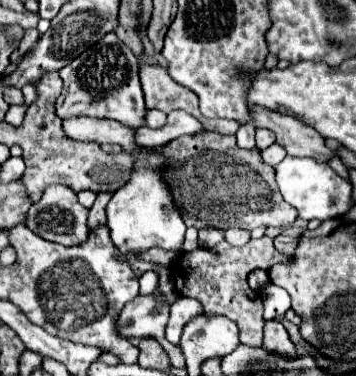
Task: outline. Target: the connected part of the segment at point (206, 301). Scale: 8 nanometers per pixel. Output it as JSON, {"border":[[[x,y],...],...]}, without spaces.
{"border":[[[221,241],[213,248],[195,249],[191,253],[179,255],[179,265],[175,265],[173,277],[175,287],[183,297],[197,299],[207,315],[225,315],[239,325],[243,343],[261,343],[263,341],[263,303],[261,295],[249,289],[247,275],[258,268],[258,254],[231,254],[234,246]]]}

